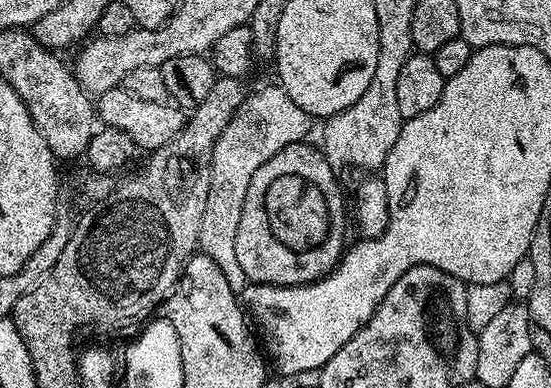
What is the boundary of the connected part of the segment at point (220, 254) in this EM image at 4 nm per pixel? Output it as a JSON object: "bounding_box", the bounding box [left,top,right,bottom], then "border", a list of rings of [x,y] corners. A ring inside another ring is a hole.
{"bounding_box":[198,86,312,293],"border":[[[273,86],[251,90],[247,94],[232,121],[228,121],[224,133],[220,133],[212,153],[212,181],[208,185],[208,201],[200,221],[198,245],[201,254],[212,257],[212,261],[220,265],[220,273],[228,277],[228,285],[236,293],[248,286],[244,269],[240,269],[240,261],[236,261],[236,229],[240,229],[240,213],[244,213],[248,185],[252,185],[252,177],[264,161],[276,157],[276,153],[288,145],[303,142],[312,123],[312,116],[300,109],[281,86]]]}

